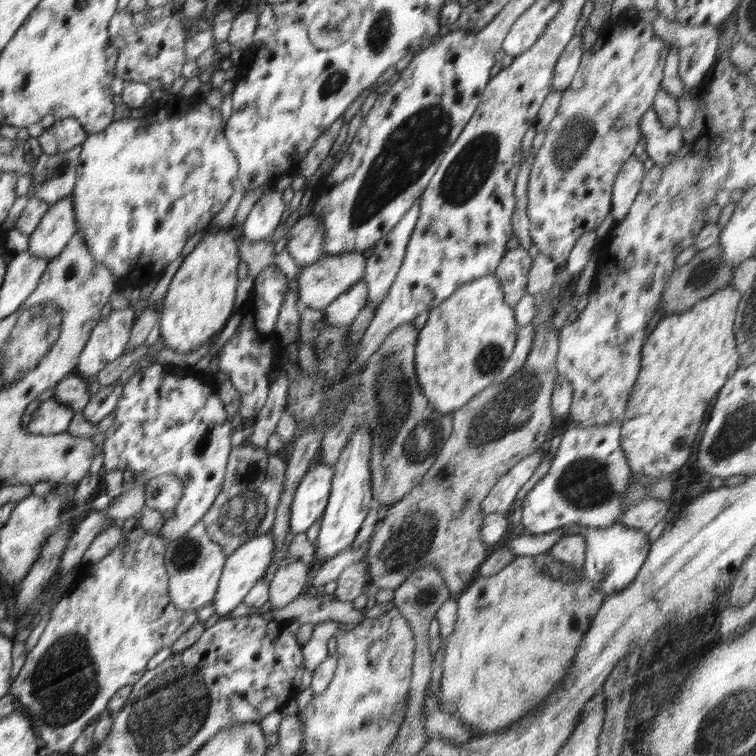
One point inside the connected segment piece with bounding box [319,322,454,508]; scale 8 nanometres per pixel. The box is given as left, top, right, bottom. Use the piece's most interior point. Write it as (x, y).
(407, 434)

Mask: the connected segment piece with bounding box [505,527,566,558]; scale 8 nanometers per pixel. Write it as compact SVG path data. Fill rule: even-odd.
M566 527L545 532L542 535L520 535L515 540L506 544L508 552L512 552L515 557L532 556L550 551L560 539L564 537Z

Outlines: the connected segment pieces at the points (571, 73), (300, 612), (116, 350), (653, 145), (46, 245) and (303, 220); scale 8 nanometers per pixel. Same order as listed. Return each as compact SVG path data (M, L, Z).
M576 34L569 42L554 68L554 78L551 81L552 91L564 91L570 86L578 71L583 56L583 36Z
M300 593L286 606L271 609L274 622L286 625L290 622L293 625L313 624L314 627L326 621L352 622L357 625L366 619L362 611L354 609L352 602L340 602L335 593L318 594L312 598Z
M129 306L123 310L113 310L106 318L102 318L92 329L89 341L79 354L74 373L92 380L106 364L122 355L129 342L134 317L135 308Z
M650 108L640 119L639 129L641 137L646 141L646 154L654 161L654 165L666 168L668 164L672 164L675 154L680 150L683 143L683 128L677 124L671 127L663 125L654 108Z
M70 194L64 198L58 199L58 202L55 202L53 205L49 205L46 214L42 217L36 230L32 232L32 234L29 234L28 251L36 256L50 260L51 258L58 256L60 251L64 250L64 247L76 232L78 232L78 230L76 226L73 196Z
M306 215L301 217L290 228L285 237L287 241L288 254L298 266L309 265L316 262L320 257L324 258L323 254L323 222L317 220L315 216Z

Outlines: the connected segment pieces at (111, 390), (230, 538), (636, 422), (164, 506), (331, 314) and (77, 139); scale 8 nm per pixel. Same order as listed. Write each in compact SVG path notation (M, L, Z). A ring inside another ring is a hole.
M111 383L98 389L88 399L82 412L84 416L93 424L97 425L104 417L113 412L118 399L122 394L125 383Z
M242 444L238 447L233 447L230 451L221 491L212 503L212 507L201 519L204 528L206 528L206 534L210 536L212 542L216 542L222 548L224 556L231 556L232 552L242 547L242 544L248 543L248 540L252 540L254 536L262 536L266 532L270 532L272 527L274 527L276 507L279 505L284 488L286 469L287 465L284 463L284 460L278 457L276 452L270 452L267 449L254 448L251 444ZM244 461L251 462L249 464L249 466L252 466L250 468L251 472L250 474L246 474L246 478L237 482L235 479L236 469Z
M732 286L723 288L686 312L662 317L651 334L645 337L641 369L622 416L620 433L623 453L634 474L656 479L670 477L688 460L710 400L716 398L720 388L740 366L733 324L742 296L743 293Z
M173 474L151 477L145 483L145 504L167 515L180 502L183 490L184 483Z
M362 278L328 304L325 309L325 317L329 325L350 326L356 316L360 314L360 310L364 309L368 300L367 282Z
M55 118L54 123L37 136L44 154L58 154L78 147L88 138L79 120Z

